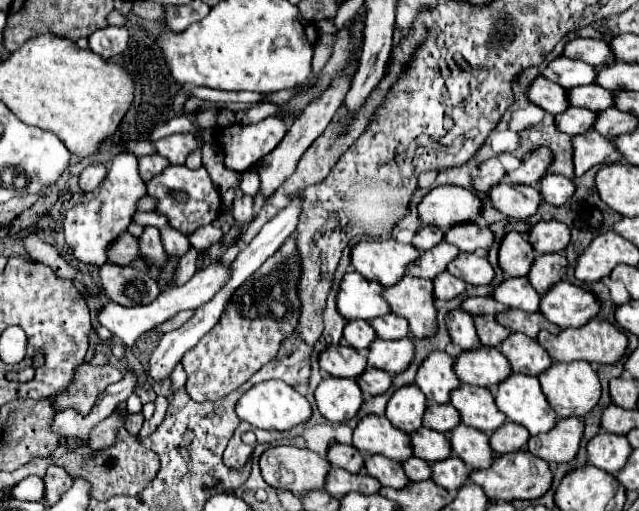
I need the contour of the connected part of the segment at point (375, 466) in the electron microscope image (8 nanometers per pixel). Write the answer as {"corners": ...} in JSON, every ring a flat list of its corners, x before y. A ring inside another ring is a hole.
{"corners":[[374,454,374,456,368,456,364,460,364,470,378,478,382,486,390,486,390,488,404,488,410,480,406,478,404,470,400,464,392,462,390,458,384,458,382,454]]}

